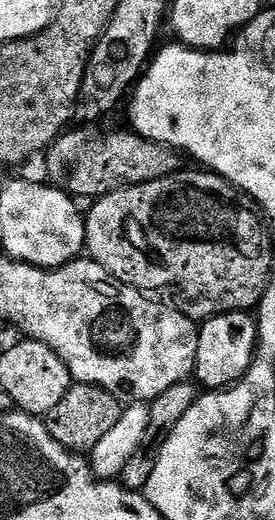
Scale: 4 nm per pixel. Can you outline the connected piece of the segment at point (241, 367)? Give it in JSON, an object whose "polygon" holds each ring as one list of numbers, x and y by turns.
{"polygon":[[250,312,219,313,199,325,194,380,204,390,227,389,249,371,259,344,259,326]]}

